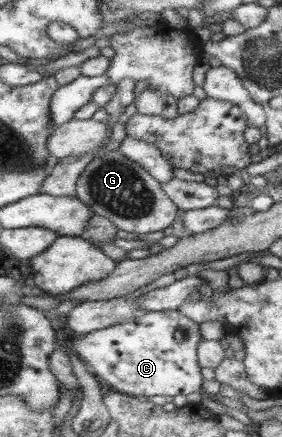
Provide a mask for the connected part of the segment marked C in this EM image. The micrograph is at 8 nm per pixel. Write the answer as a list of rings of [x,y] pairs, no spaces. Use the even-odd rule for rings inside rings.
[[[178,310],[146,311],[129,322],[118,322],[89,334],[77,335],[69,348],[86,364],[88,371],[97,377],[104,389],[116,388],[133,397],[174,397],[201,390],[204,379],[199,373],[200,366],[196,357],[196,346],[201,339],[199,324],[183,316]]]

